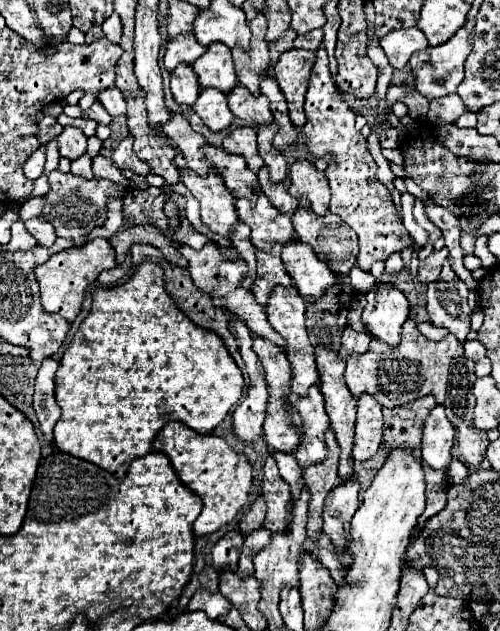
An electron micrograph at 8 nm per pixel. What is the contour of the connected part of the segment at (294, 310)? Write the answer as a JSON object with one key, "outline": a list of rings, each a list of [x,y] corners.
{"outline":[[[276,287],[268,299],[268,307],[266,307],[266,315],[270,325],[286,339],[286,347],[288,347],[288,361],[292,363],[292,391],[298,395],[306,395],[308,389],[312,385],[320,383],[320,375],[318,375],[318,367],[316,367],[316,359],[314,359],[314,349],[308,341],[308,329],[306,329],[306,303],[304,299],[300,299],[300,293],[296,291],[296,287]]]}

